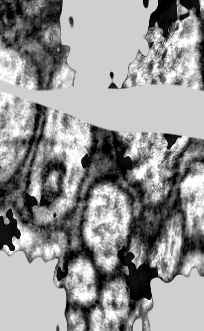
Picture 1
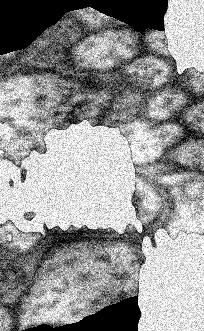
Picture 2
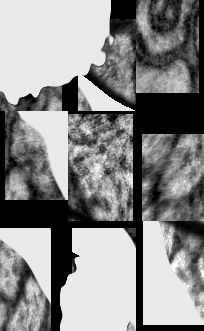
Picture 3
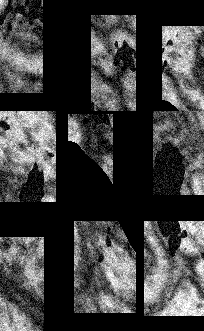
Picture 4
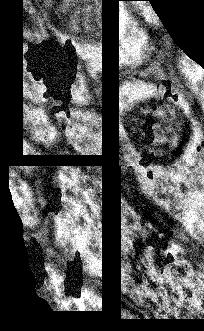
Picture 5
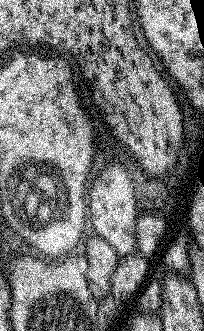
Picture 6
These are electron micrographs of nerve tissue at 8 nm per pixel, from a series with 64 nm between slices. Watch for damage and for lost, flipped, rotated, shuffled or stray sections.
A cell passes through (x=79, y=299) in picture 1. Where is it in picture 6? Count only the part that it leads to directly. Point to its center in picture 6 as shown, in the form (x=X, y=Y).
(x=103, y=258)

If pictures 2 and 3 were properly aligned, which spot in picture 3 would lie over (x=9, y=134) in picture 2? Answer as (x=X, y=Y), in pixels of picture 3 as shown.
(x=108, y=167)

